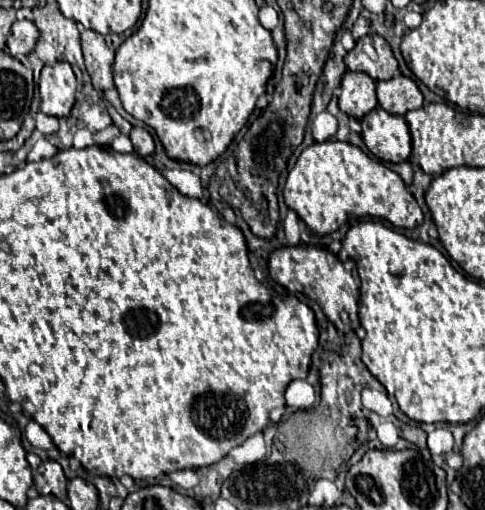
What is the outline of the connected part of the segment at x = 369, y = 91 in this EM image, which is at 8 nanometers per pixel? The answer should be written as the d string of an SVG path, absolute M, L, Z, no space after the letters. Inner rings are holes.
M346 72L340 88L340 110L356 120L362 120L378 106L376 82L364 72Z

